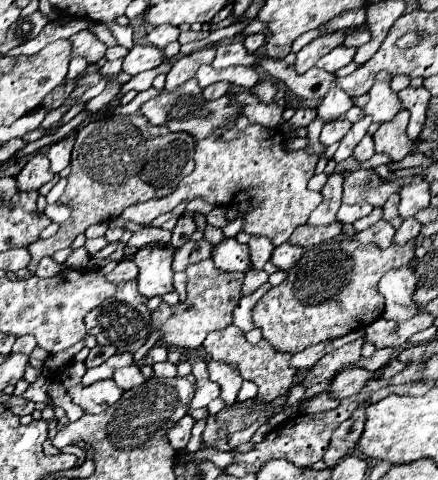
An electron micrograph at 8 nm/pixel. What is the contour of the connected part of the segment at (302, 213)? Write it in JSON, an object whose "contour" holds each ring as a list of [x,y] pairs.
{"contour":[[[243,113],[235,119],[235,123],[231,127],[227,127],[227,125],[219,127],[209,137],[197,141],[193,159],[195,159],[193,173],[187,175],[183,181],[179,181],[179,185],[175,187],[175,191],[171,195],[161,197],[161,199],[149,199],[149,201],[145,201],[141,205],[133,205],[133,207],[125,209],[121,217],[147,227],[155,217],[175,209],[175,205],[179,205],[181,201],[203,199],[205,203],[223,205],[223,207],[239,205],[239,203],[251,203],[251,209],[243,217],[243,229],[241,231],[249,233],[249,235],[267,237],[277,247],[277,245],[283,245],[297,227],[305,225],[307,217],[311,215],[311,211],[321,203],[321,193],[315,193],[315,191],[307,189],[309,179],[315,175],[315,165],[319,161],[319,155],[309,153],[307,149],[301,149],[301,151],[285,149],[281,129],[267,129],[263,125],[249,123],[247,115],[243,115]]]}

